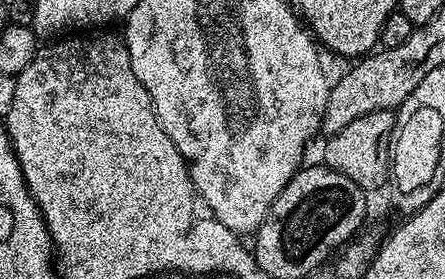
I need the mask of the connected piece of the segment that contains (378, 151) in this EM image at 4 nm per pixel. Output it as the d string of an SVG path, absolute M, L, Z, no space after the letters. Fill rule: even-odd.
M378 110L353 120L353 124L345 124L341 132L326 139L327 147L323 150L322 161L330 170L341 172L341 176L349 176L349 180L353 180L353 184L357 184L364 192L372 192L371 190L381 189L383 185L387 186L391 173L395 120L395 110Z

